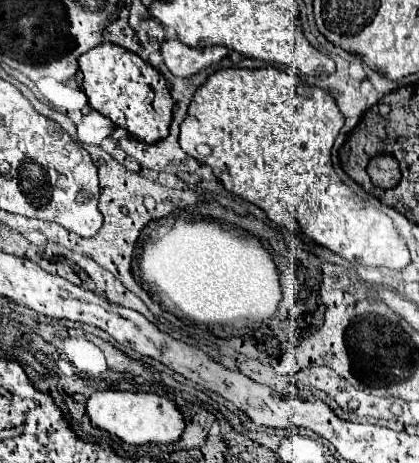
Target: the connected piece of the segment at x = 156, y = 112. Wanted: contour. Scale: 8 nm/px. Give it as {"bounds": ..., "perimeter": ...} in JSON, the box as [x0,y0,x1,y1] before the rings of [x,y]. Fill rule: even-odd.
{"bounds":[79,43,175,143],"perimeter":[[[103,43],[83,53],[79,67],[83,71],[83,89],[95,111],[145,143],[155,143],[169,135],[175,103],[167,91],[165,77],[153,65],[115,43]]]}

